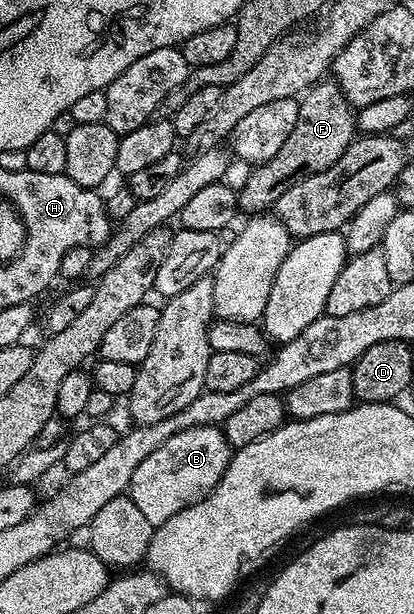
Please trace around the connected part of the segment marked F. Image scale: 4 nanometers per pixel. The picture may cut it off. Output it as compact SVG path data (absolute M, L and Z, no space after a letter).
M335 81L316 82L298 99L298 103L297 124L293 124L289 140L281 144L273 160L265 160L255 166L245 186L237 192L239 209L244 215L258 216L270 211L277 204L277 200L281 200L281 196L285 196L285 192L293 188L293 184L317 172L325 172L325 168L333 168L333 164L341 160L341 156L357 137L356 111Z

